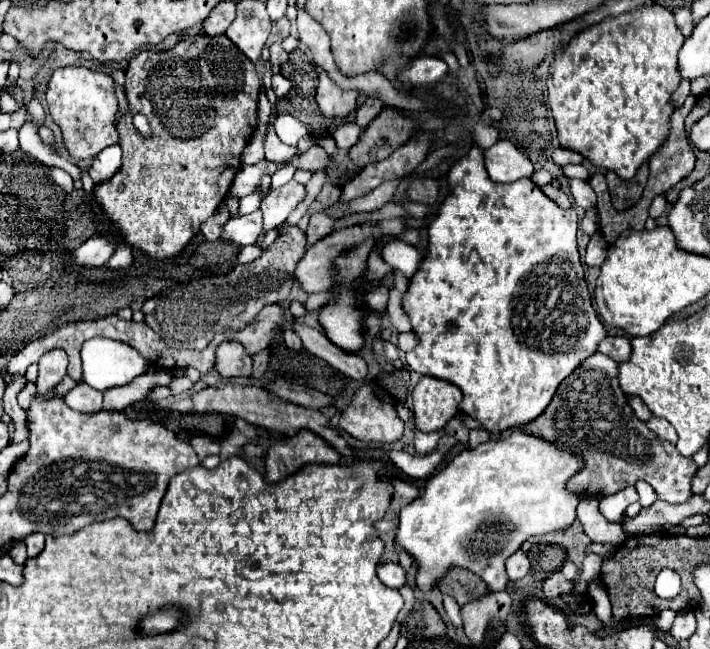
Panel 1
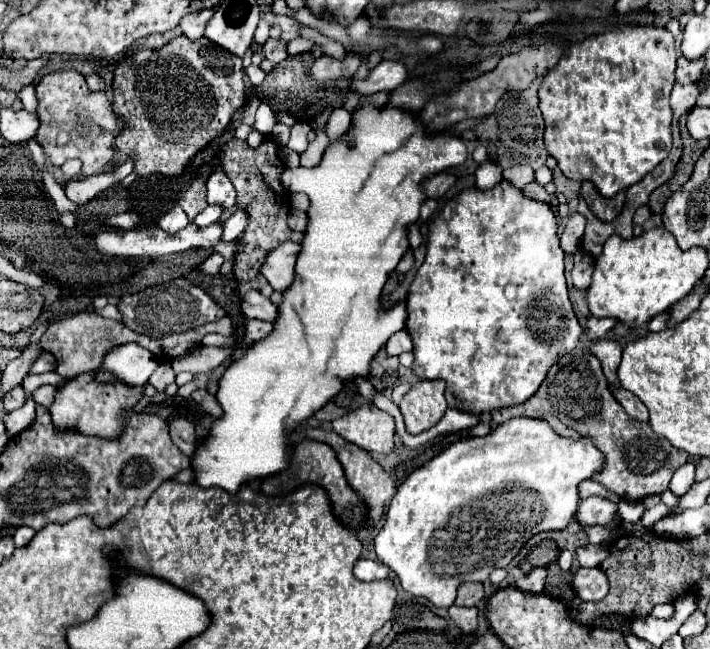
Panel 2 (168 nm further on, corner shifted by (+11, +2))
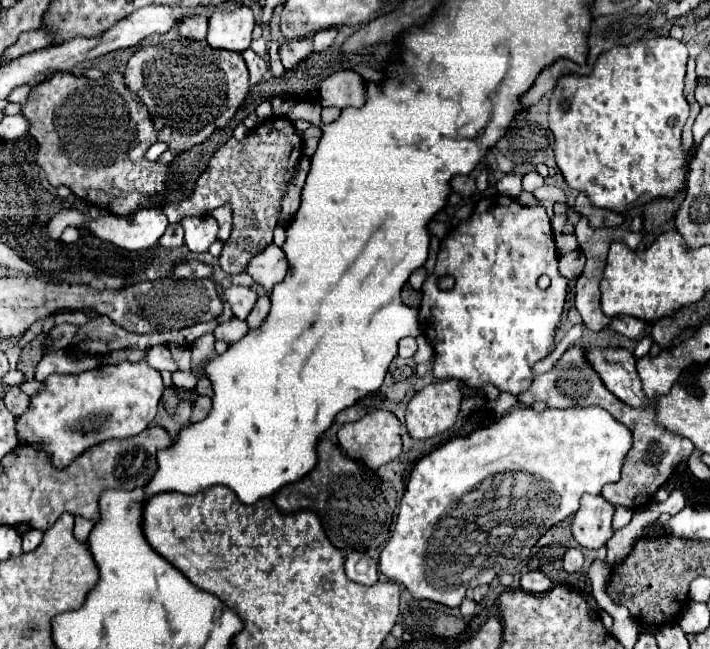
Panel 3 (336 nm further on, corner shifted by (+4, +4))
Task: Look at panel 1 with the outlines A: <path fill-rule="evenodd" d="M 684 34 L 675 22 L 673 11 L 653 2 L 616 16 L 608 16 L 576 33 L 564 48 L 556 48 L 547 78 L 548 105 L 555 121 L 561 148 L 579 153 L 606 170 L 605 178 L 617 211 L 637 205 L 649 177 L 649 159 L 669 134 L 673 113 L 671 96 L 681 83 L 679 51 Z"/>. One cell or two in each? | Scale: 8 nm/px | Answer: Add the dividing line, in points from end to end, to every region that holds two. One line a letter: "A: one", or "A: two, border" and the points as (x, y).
A: two, border (648, 161), (644, 161), (627, 180), (612, 170), (606, 171)

